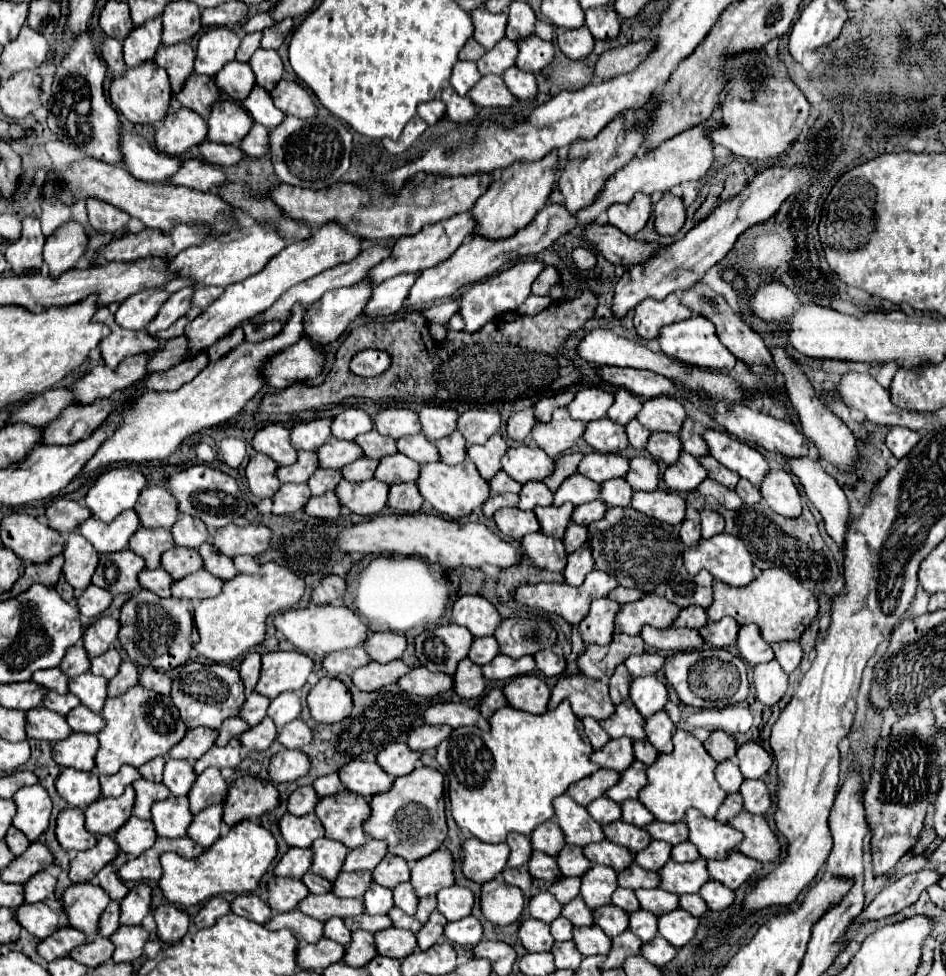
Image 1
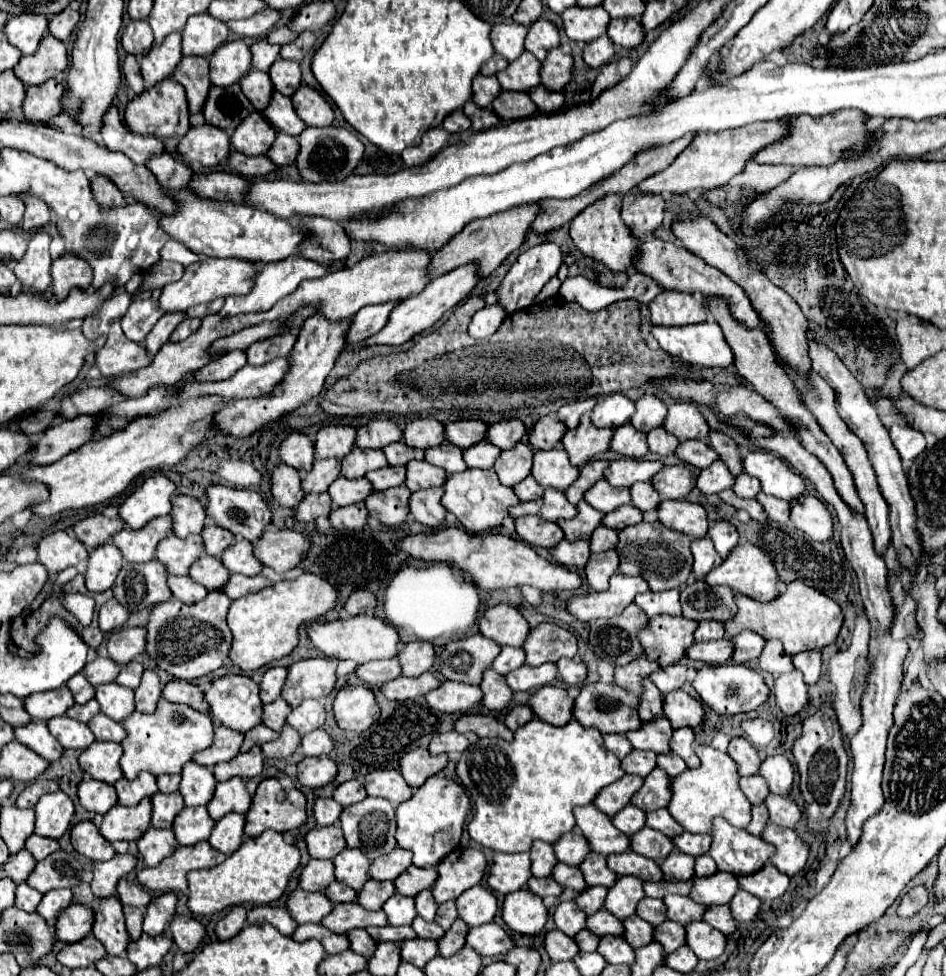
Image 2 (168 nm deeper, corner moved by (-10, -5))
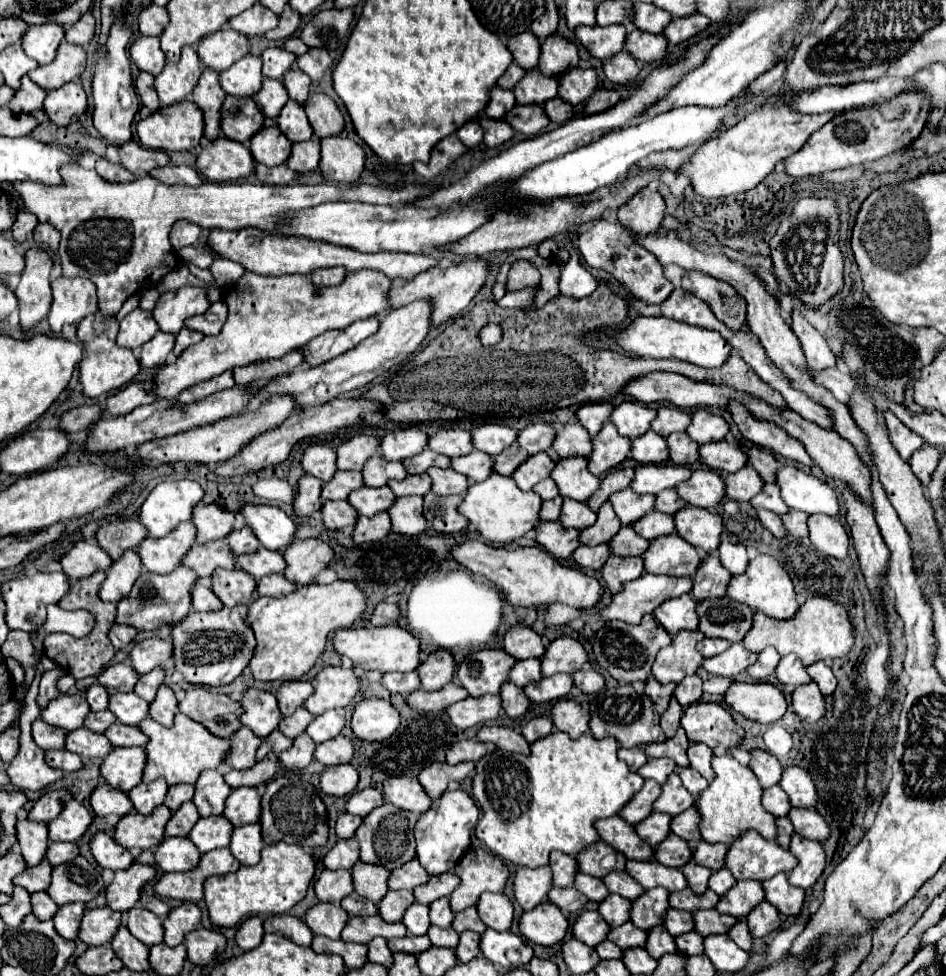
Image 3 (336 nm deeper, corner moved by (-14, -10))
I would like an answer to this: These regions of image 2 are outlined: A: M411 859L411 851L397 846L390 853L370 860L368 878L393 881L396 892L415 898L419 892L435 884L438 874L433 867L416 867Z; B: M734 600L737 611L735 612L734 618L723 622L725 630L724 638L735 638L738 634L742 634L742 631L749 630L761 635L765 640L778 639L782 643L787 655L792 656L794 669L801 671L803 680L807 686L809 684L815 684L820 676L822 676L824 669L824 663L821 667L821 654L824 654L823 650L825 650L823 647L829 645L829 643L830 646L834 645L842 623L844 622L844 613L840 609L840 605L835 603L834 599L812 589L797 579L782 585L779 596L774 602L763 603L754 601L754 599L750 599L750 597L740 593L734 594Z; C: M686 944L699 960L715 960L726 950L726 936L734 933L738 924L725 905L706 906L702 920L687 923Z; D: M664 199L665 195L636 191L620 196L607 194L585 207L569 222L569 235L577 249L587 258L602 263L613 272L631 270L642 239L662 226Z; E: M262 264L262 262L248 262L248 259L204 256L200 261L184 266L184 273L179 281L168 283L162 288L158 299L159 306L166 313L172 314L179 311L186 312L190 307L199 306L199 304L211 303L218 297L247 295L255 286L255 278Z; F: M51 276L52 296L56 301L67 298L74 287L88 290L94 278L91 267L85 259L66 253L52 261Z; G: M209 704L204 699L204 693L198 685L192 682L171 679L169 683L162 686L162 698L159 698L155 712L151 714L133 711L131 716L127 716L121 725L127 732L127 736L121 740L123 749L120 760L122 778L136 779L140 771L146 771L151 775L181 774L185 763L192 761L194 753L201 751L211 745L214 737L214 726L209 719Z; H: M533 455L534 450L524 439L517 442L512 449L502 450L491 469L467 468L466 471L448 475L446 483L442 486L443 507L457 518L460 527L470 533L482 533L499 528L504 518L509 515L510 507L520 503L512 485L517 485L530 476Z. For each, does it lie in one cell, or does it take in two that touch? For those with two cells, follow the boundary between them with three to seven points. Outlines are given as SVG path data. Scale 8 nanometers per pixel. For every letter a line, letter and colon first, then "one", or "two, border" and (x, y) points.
A: two, border (411, 863), (402, 872), (393, 881)
B: two, border (822, 651), (819, 649), (808, 649), (791, 655)
C: two, border (702, 920), (714, 928), (725, 936)
D: two, border (623, 195), (619, 216), (629, 230), (641, 240)
E: one
F: one
G: two, border (162, 698), (175, 703), (187, 704), (207, 713)
H: two, border (492, 467), (496, 477), (503, 484), (511, 486)

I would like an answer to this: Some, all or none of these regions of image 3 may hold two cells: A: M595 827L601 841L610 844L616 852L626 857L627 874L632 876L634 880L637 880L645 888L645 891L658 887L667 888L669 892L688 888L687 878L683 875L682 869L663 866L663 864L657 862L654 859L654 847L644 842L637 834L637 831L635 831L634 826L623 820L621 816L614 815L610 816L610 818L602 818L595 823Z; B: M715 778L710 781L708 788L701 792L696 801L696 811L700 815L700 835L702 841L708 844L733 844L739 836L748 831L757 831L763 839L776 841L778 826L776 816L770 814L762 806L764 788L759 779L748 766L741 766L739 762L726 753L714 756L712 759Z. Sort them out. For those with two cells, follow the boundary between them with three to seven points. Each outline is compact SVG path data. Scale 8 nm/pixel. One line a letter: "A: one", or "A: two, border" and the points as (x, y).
A: two, border (626, 859), (640, 860), (653, 859)
B: one

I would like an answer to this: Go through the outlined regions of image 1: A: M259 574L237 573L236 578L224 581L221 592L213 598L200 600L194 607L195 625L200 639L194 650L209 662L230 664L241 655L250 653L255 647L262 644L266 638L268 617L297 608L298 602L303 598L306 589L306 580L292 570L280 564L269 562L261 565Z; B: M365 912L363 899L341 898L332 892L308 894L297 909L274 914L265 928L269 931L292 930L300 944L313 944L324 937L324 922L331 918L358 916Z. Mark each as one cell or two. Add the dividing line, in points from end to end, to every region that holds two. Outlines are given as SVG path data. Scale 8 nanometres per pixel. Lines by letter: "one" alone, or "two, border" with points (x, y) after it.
A: one
B: two, border (297, 909), (310, 916), (323, 923)

